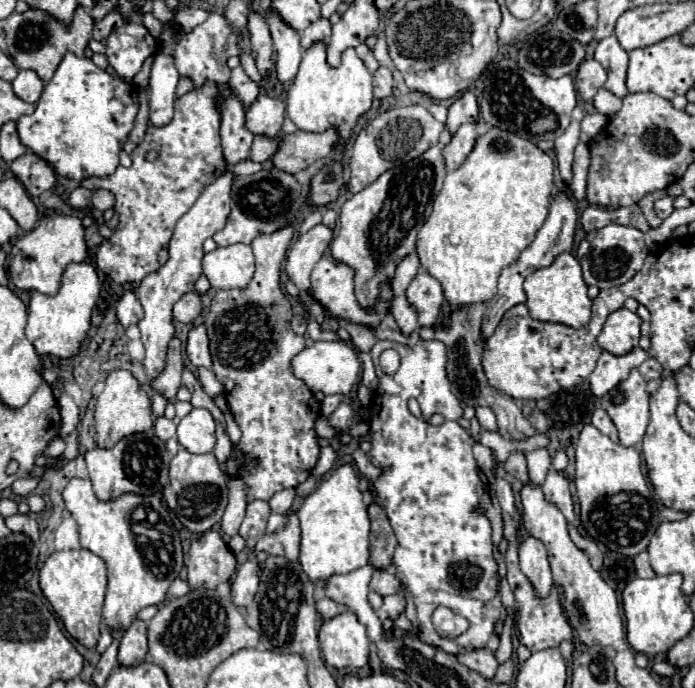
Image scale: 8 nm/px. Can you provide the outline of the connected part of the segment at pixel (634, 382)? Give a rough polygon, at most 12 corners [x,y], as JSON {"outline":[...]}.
{"outline":[[632,370],[602,398],[622,446],[642,442],[650,420],[646,380]]}

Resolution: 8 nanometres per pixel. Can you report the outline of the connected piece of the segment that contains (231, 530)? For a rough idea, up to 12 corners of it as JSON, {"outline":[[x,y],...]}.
{"outline":[[230,478],[222,532],[234,536],[246,512],[246,484]]}

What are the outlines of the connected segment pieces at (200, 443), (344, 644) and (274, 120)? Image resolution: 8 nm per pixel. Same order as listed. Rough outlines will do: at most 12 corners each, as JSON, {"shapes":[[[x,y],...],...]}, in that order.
{"shapes":[[[192,408],[178,424],[188,452],[208,454],[216,424],[204,408]],[[352,612],[320,628],[328,666],[364,668],[366,628]],[[258,94],[246,110],[254,136],[278,136],[286,104]]]}

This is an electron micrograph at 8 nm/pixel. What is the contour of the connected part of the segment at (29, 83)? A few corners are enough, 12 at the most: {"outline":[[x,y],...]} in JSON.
{"outline":[[20,70],[12,80],[14,94],[36,104],[42,80],[32,70]]}

